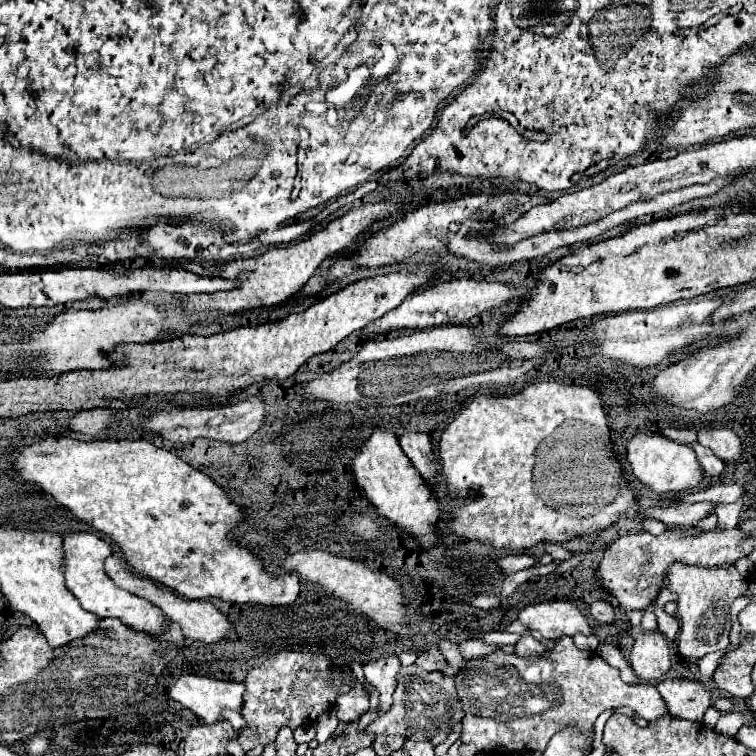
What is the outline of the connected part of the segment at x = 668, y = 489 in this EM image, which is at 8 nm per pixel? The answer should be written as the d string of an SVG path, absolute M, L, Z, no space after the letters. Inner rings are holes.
M639 433L627 443L627 459L631 463L633 475L647 485L649 489L667 495L667 493L677 493L677 491L687 491L699 485L703 479L701 465L697 461L697 455L691 447L681 445L673 439L663 437L661 433ZM701 469L701 471L699 471Z

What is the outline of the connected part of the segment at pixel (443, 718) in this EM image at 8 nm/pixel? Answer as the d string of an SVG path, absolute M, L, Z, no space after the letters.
M401 669L397 675L397 689L393 693L393 705L387 713L377 717L367 729L375 735L405 735L411 739L431 739L443 729L459 725L459 699L455 695L455 681L439 671L423 669Z

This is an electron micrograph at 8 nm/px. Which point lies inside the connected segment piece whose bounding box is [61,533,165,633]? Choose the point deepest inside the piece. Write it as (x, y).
(83, 553)

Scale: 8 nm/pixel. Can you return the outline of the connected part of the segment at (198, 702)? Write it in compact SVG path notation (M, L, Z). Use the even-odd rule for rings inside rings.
M181 675L169 689L169 699L191 709L207 725L219 721L221 709L241 709L243 703L243 683L219 681L213 677Z

